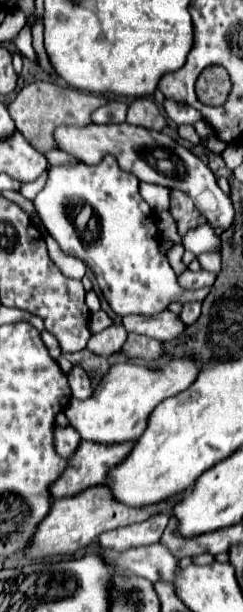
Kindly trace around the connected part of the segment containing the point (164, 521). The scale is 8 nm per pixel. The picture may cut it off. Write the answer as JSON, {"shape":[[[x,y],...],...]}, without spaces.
{"shape":[[[158,513],[158,515],[150,517],[148,521],[120,527],[114,531],[106,531],[98,537],[98,541],[102,543],[102,547],[110,547],[116,551],[126,551],[130,547],[158,543],[168,525],[168,517],[170,517],[170,513]]]}

